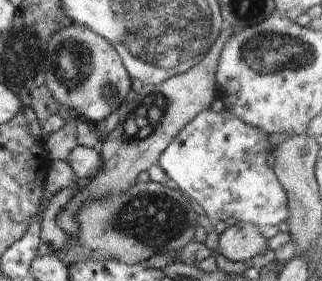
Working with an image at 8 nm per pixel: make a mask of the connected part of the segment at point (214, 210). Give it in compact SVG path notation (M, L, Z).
M209 107L177 133L175 139L161 153L158 164L168 175L169 181L173 181L187 198L203 207L212 223L231 217L238 222L258 228L267 225L273 227L282 221L287 222L290 211L286 191L278 182L274 169L267 164L267 155L273 154L275 149L268 146L268 136L263 130L247 125L225 109L214 112Z

